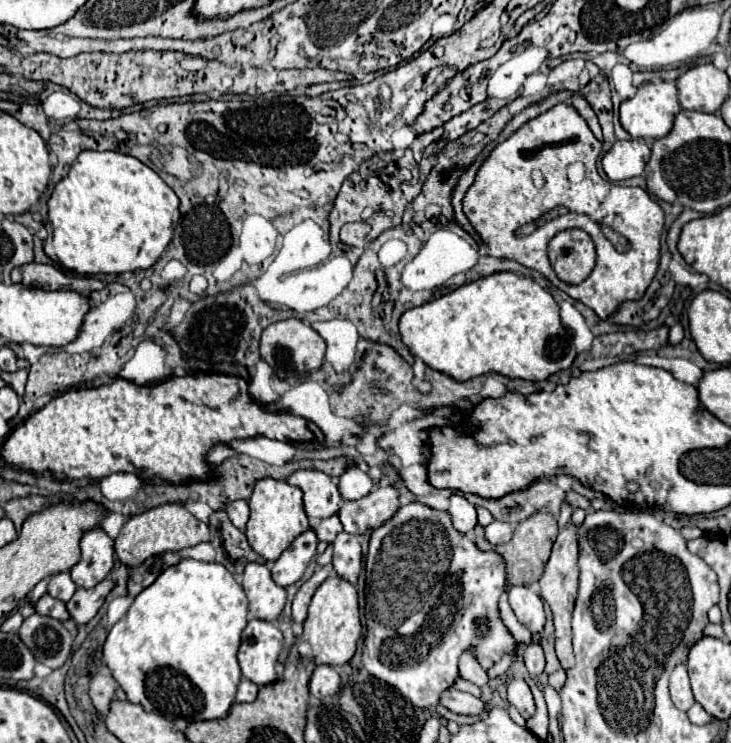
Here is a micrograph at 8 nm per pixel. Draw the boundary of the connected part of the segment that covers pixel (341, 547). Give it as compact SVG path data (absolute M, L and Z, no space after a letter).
M340 532L332 542L332 548L334 548L332 556L334 572L346 582L355 585L362 568L362 548L358 538L348 532Z

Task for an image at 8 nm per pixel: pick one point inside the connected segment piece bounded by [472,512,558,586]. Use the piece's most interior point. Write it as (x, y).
(523, 554)

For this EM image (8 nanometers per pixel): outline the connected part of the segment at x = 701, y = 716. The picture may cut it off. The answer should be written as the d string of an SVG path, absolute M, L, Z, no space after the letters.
M694 704L690 710L688 710L688 718L692 724L708 724L712 720L710 714L706 714L706 710L700 706L700 704Z

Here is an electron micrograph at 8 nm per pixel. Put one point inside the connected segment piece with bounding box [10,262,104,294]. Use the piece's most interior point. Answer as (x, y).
(43, 276)

